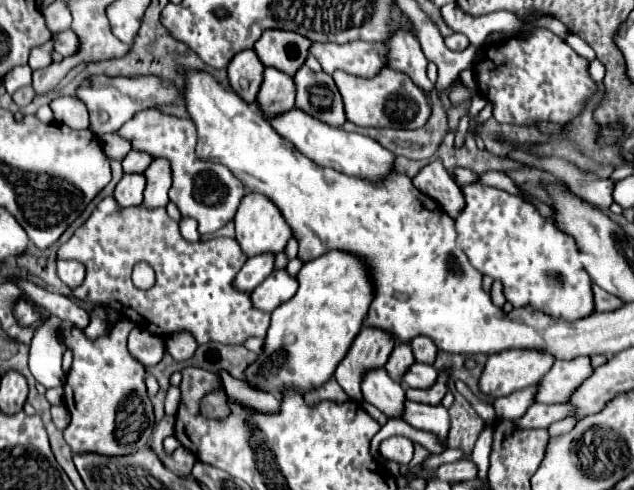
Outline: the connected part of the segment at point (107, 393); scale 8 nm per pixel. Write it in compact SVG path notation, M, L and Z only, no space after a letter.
M119 319L107 335L97 337L97 339L89 339L83 333L83 329L71 327L67 323L61 323L59 327L61 343L65 345L65 349L73 353L73 365L65 379L65 407L71 413L71 423L63 431L63 437L73 453L103 453L105 457L119 457L119 455L137 453L149 443L155 417L153 417L153 407L143 383L145 369L127 351L129 333L131 333L131 323L127 319Z

